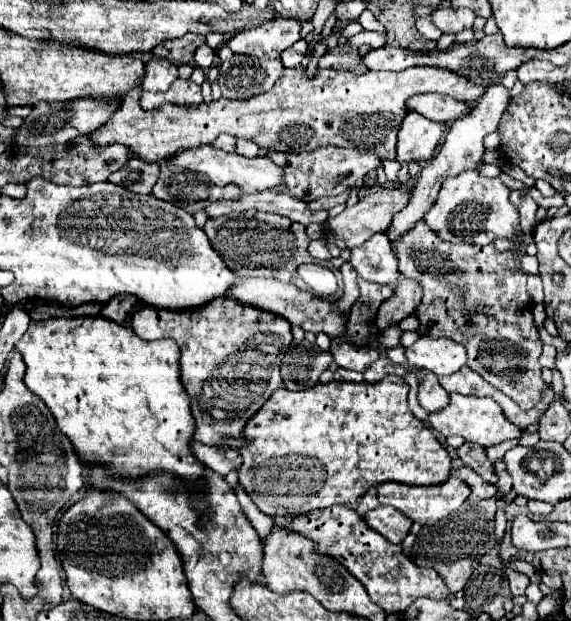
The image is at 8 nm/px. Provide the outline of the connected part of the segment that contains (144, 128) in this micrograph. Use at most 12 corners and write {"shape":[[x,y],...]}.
{"shape":[[433,66],[289,68],[249,100],[141,110],[93,132],[145,162],[221,132],[261,148],[395,160],[405,100],[485,90]]}

